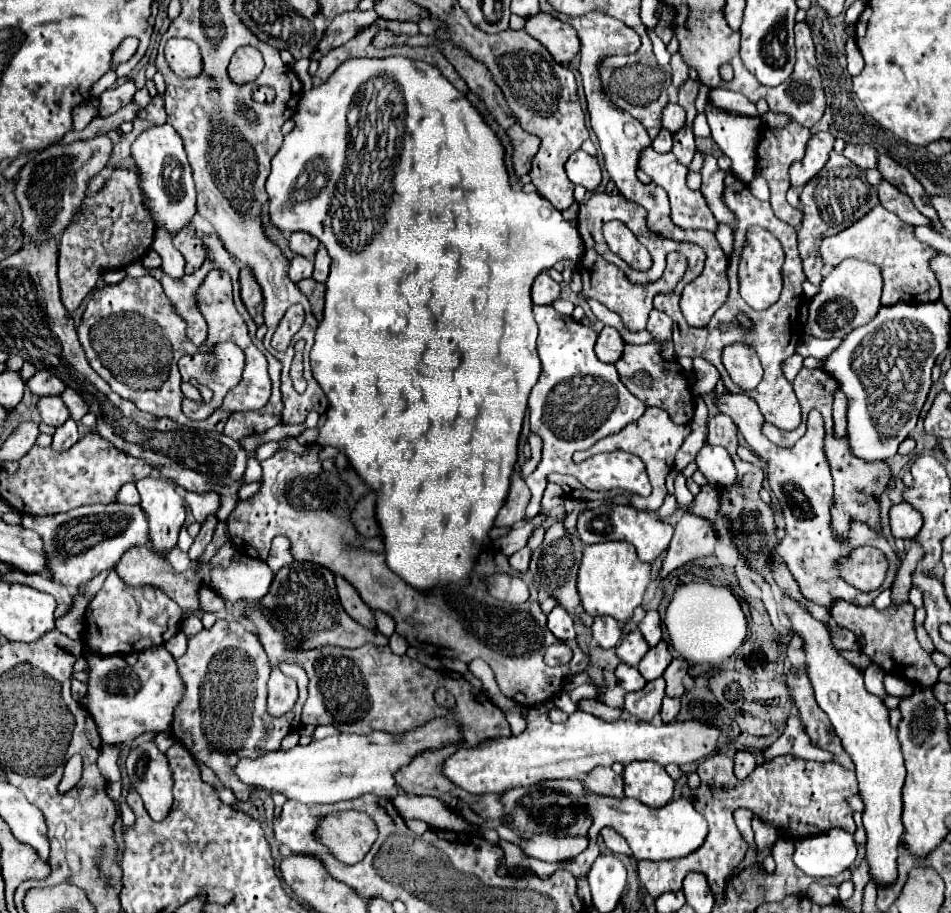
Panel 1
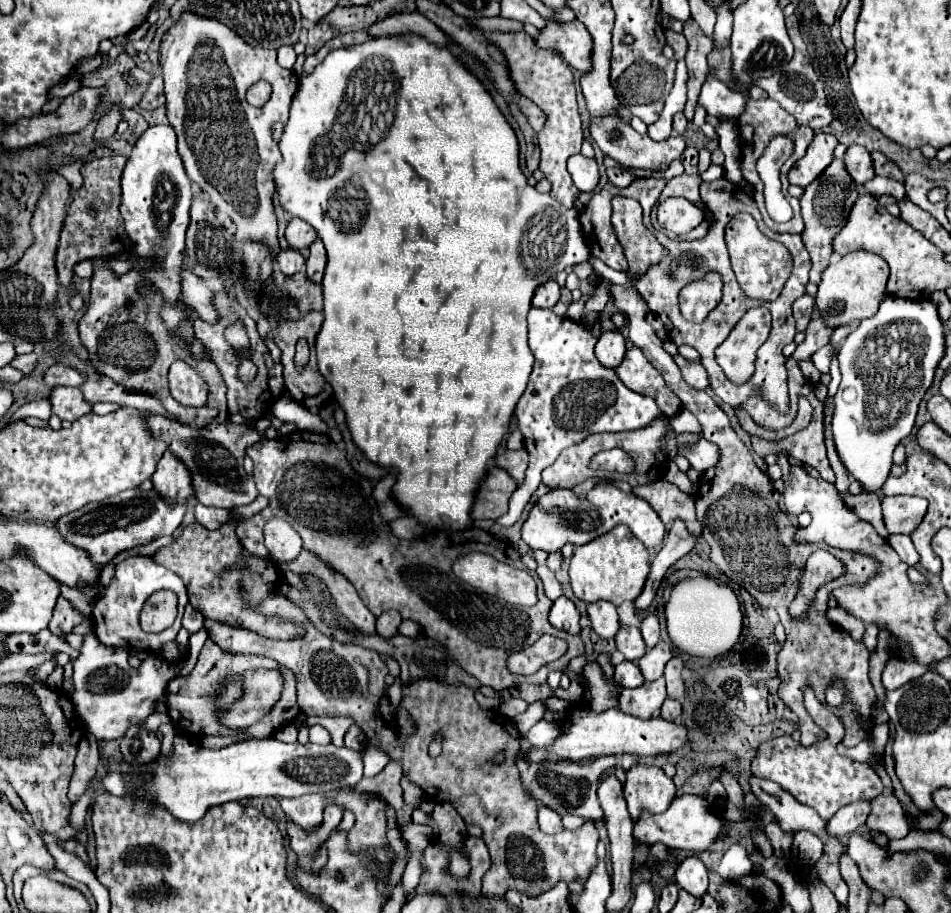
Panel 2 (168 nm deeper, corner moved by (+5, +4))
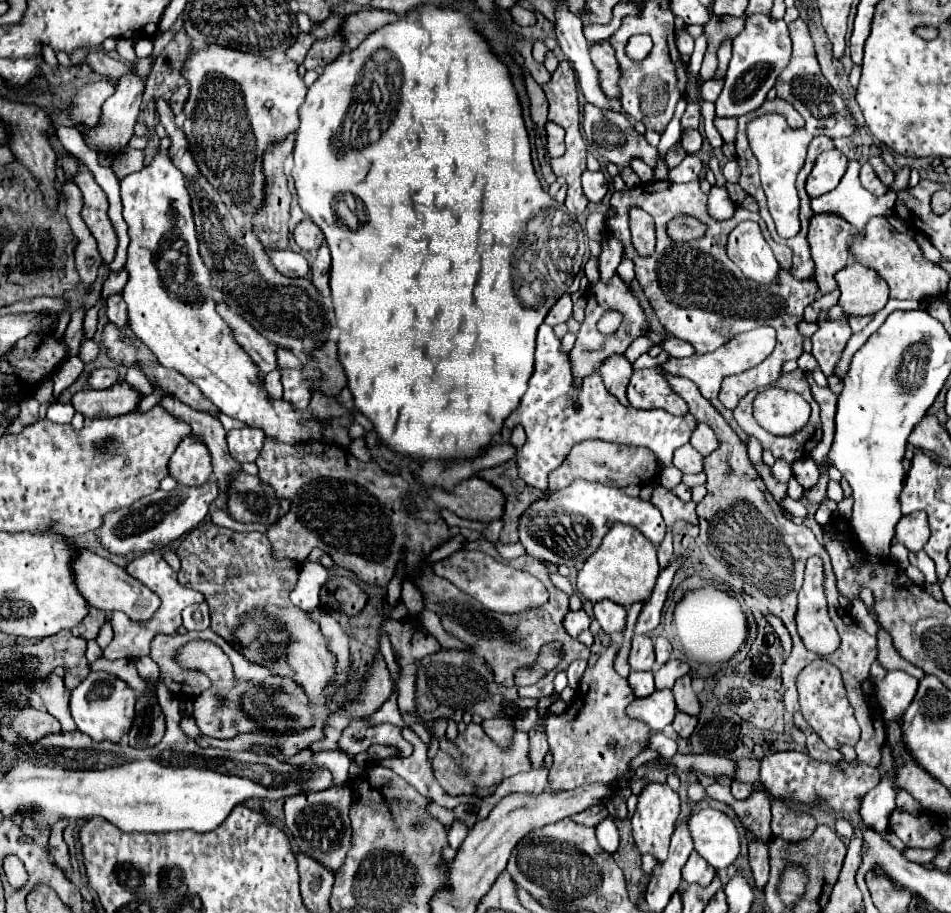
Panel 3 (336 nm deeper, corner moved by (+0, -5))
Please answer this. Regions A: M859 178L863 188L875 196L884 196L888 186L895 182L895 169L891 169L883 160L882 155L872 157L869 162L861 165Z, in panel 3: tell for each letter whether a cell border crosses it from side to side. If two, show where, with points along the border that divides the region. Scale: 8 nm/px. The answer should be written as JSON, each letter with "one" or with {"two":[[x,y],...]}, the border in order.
{"A":{"two":[[869,162],[874,173],[887,187]]}}

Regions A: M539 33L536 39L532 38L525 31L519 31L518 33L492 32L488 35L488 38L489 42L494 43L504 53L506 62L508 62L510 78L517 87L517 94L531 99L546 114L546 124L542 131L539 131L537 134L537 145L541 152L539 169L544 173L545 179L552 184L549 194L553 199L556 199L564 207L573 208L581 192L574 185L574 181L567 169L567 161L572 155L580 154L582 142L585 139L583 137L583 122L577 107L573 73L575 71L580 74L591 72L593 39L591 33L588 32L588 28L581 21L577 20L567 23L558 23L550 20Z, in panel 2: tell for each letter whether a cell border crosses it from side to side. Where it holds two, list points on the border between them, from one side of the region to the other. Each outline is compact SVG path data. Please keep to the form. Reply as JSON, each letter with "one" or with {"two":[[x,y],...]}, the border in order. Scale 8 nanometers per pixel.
{"A":{"two":[[535,39],[534,42],[538,46],[555,49],[574,71]]}}

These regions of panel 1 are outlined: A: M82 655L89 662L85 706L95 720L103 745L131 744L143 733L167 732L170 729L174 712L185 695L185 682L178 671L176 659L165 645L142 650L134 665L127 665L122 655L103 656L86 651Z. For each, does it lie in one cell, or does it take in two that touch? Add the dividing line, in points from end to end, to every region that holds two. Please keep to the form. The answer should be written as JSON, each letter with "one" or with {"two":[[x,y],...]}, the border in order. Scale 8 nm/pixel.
{"A":"one"}

